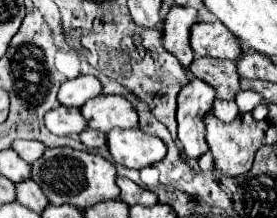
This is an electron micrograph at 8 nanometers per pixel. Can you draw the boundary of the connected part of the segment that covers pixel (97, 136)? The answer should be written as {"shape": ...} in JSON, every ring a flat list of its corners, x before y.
{"shape":[[86,128,84,132,80,132,78,138,80,138,88,148,100,148,100,146,104,146,104,144,108,142,106,134,102,134,102,132,98,132,98,130,92,130,92,128]]}

